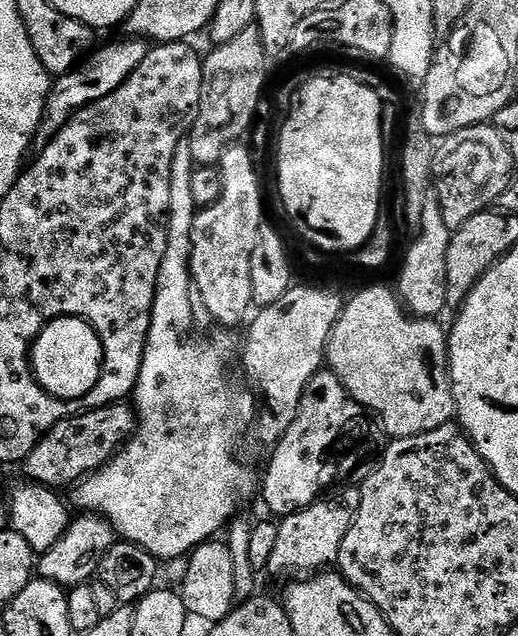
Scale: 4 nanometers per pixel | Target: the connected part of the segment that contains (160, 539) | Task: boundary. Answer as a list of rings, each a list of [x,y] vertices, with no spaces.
[[[184,139],[176,147],[176,155],[172,155],[172,179],[168,183],[168,215],[166,216],[164,263],[160,263],[160,275],[156,283],[156,295],[154,296],[154,306],[152,307],[152,323],[148,327],[148,339],[144,347],[144,359],[140,363],[140,375],[132,394],[132,404],[136,414],[134,433],[129,441],[115,453],[107,465],[101,465],[95,473],[89,473],[87,477],[83,477],[77,485],[69,490],[71,501],[69,501],[69,504],[75,510],[78,508],[78,511],[82,513],[93,513],[104,518],[114,528],[115,534],[121,540],[130,541],[134,545],[144,547],[153,557],[157,557],[163,562],[173,561],[176,557],[186,557],[190,550],[197,547],[200,543],[217,538],[221,534],[218,532],[222,528],[223,532],[239,516],[238,508],[245,501],[250,501],[253,497],[255,500],[256,497],[256,473],[254,477],[253,471],[244,462],[238,461],[237,455],[234,454],[234,404],[238,401],[238,393],[234,390],[233,383],[230,382],[230,373],[226,368],[233,361],[236,361],[236,345],[234,349],[234,341],[230,337],[224,338],[223,341],[213,341],[210,337],[190,337],[190,332],[194,329],[194,305],[196,309],[196,301],[192,296],[192,282],[190,279],[192,223],[200,208],[196,203],[196,199],[192,199],[192,175],[195,168],[189,140]]]

